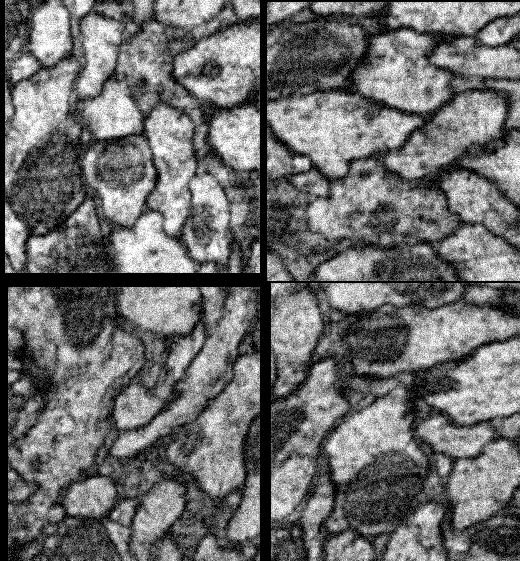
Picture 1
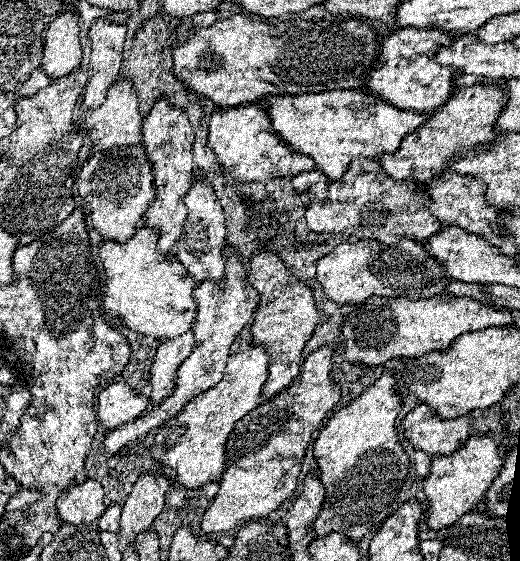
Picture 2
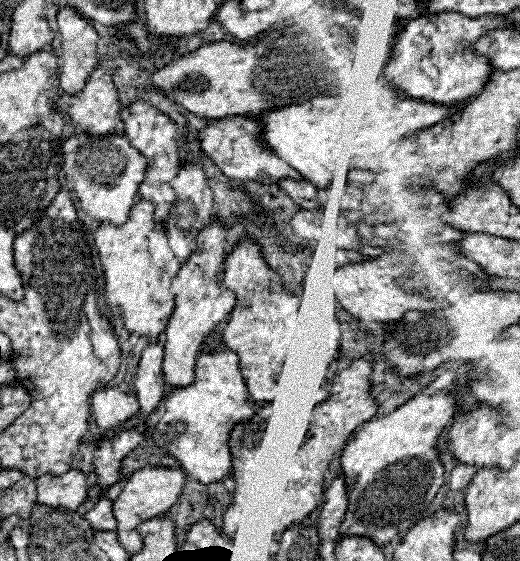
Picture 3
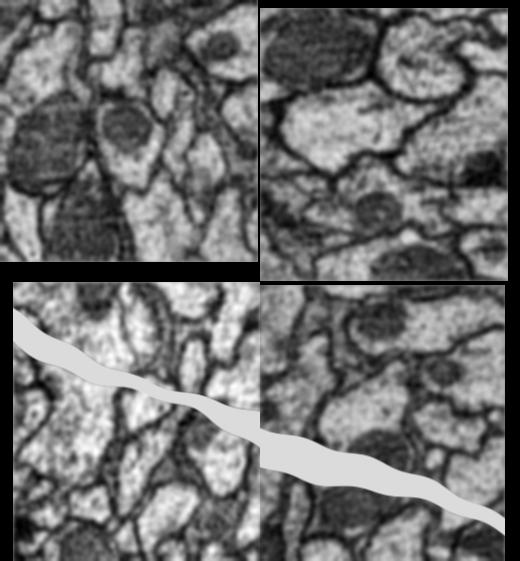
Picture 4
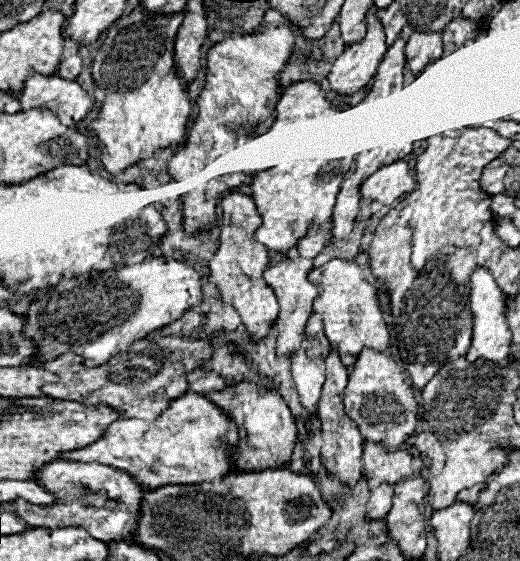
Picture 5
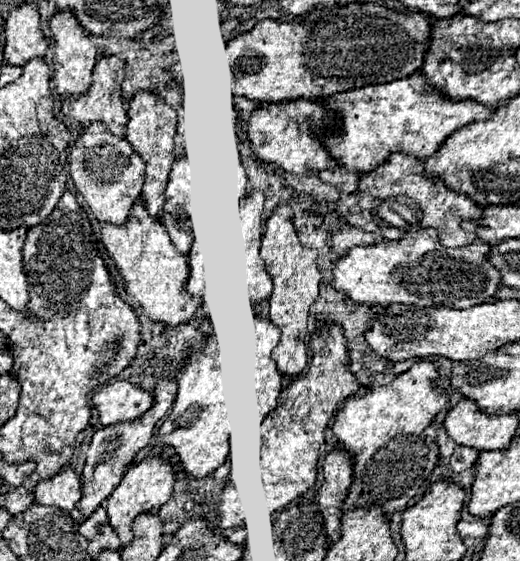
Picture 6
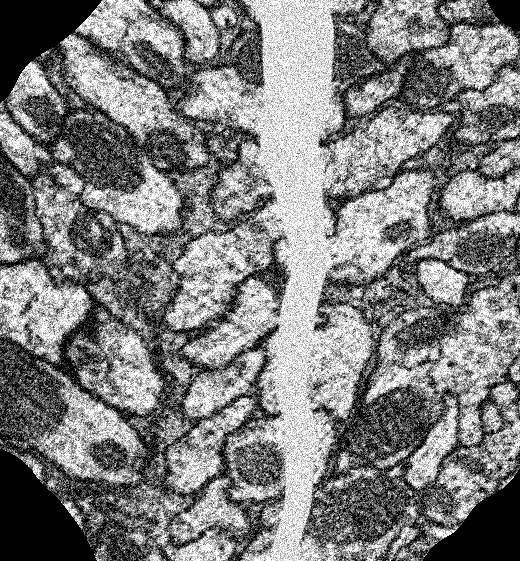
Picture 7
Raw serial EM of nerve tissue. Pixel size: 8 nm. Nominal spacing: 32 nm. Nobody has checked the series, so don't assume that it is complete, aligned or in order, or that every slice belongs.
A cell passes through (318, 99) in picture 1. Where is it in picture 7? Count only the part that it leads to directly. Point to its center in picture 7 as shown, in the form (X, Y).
(27, 305)

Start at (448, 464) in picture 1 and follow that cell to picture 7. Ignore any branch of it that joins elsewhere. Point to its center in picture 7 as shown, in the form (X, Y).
(222, 16)

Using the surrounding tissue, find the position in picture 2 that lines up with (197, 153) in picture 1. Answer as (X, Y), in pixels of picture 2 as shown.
(193, 163)

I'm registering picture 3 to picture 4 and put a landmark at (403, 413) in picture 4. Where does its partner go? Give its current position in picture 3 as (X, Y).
(444, 429)

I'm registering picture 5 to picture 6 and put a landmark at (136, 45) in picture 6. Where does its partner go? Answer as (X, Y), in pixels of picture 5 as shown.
(354, 537)

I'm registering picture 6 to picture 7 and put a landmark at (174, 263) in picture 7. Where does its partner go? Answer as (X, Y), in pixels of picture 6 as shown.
(316, 249)

